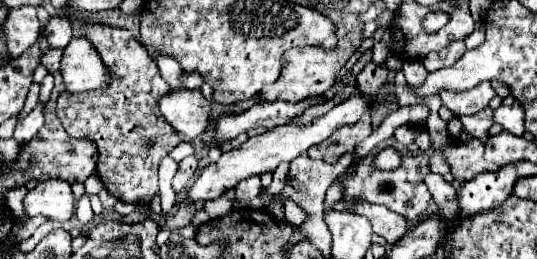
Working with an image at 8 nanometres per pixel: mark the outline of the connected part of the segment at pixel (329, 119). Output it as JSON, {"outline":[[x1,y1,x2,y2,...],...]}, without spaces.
{"outline":[[354,89,346,99,342,99,328,113,324,113,320,117,314,117,314,121,310,125,280,125,280,127,264,131,264,133,260,133,256,137,250,137,238,149,222,153,222,157,216,163,210,163,208,167,204,167,200,177,192,183,192,187,190,187,188,195,186,195,186,203,194,205,198,201,216,199,222,193,226,193,228,189,236,187,236,183,242,181,242,179,248,179,252,175,260,175,264,171,274,171,280,163,290,163,292,159,296,159,298,155,308,151,312,145,318,145,324,139,328,139,336,129,340,129,344,125,354,125,370,107,382,105,386,101,396,101,396,93,384,93,384,95,372,97,372,95,362,93,360,89]]}

